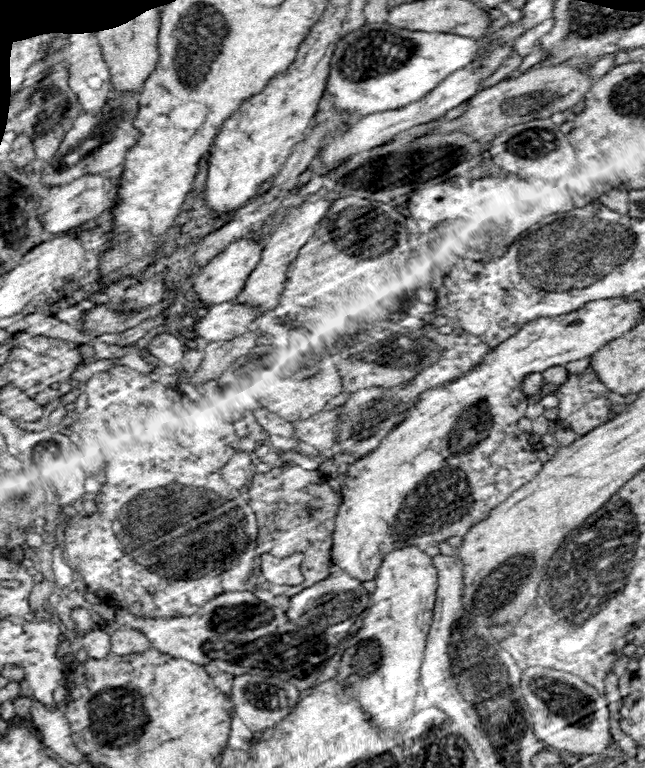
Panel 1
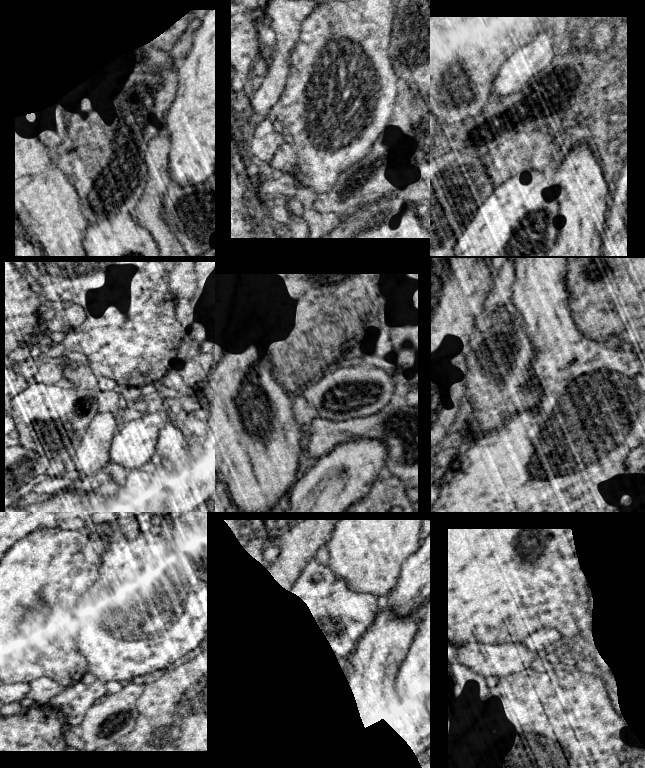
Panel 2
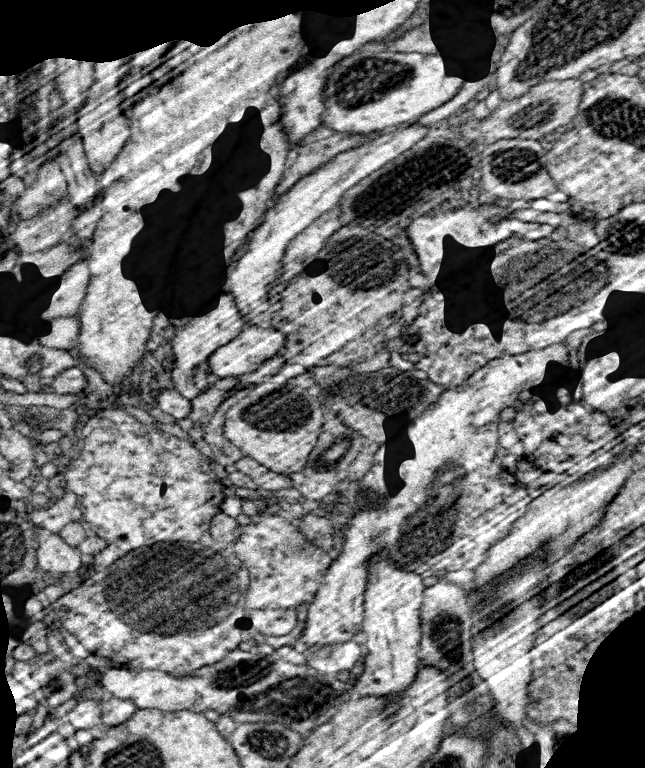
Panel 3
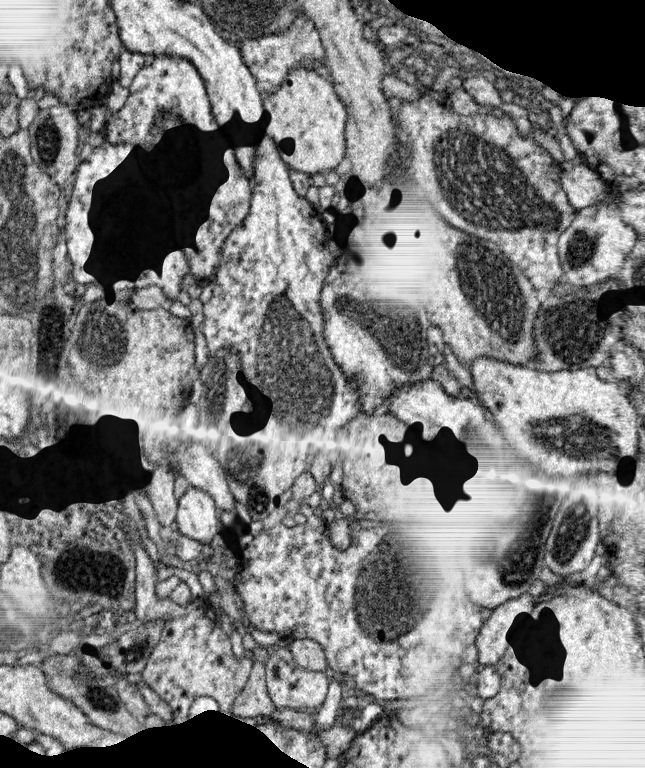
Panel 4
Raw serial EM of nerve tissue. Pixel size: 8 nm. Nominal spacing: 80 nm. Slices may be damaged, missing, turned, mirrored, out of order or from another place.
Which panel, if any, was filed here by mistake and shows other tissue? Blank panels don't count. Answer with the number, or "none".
none

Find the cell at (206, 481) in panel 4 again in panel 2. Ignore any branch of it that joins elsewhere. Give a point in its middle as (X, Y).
(93, 452)

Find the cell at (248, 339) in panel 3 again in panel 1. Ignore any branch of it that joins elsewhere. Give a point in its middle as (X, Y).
(224, 321)

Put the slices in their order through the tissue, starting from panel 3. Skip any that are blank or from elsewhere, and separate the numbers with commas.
3, 1, 4, 2

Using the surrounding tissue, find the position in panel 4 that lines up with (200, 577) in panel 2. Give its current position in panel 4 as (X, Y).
(120, 293)

